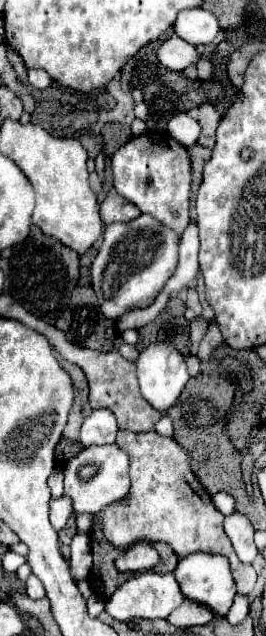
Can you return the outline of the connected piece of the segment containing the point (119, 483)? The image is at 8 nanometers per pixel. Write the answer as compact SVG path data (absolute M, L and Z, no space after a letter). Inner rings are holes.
M111 444L111 446L87 446L83 448L77 456L69 458L67 464L63 466L63 476L65 476L65 496L71 498L73 502L73 510L77 514L95 514L99 512L99 508L111 504L113 500L119 500L127 494L129 490L129 458L123 450L119 450L117 444ZM85 464L91 464L97 468L97 474L91 476L89 480L79 480L77 476L77 470Z

